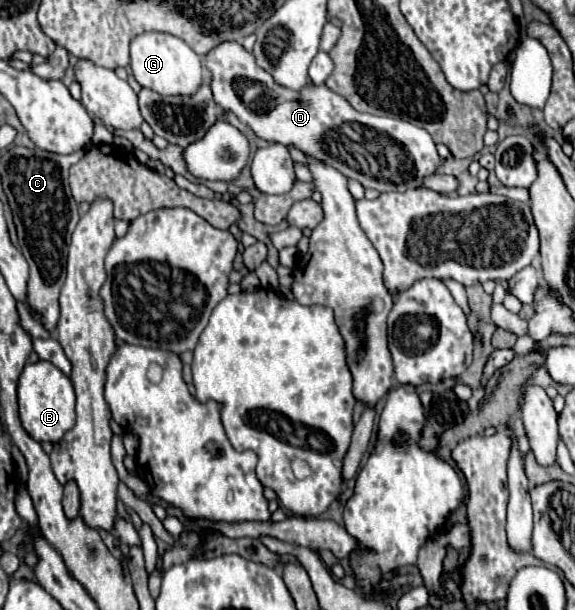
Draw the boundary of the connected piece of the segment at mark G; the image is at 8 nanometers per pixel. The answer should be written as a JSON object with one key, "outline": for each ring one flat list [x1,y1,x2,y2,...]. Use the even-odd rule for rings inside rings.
{"outline":[[143,32,131,40,131,70,143,88,155,90,163,96,193,94,203,76,201,58,181,38,165,32]]}

